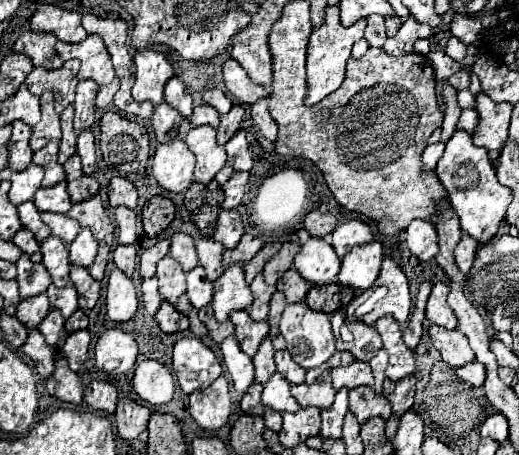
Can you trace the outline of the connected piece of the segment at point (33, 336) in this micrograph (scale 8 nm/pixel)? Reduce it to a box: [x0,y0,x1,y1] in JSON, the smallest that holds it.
[21,329,55,377]

